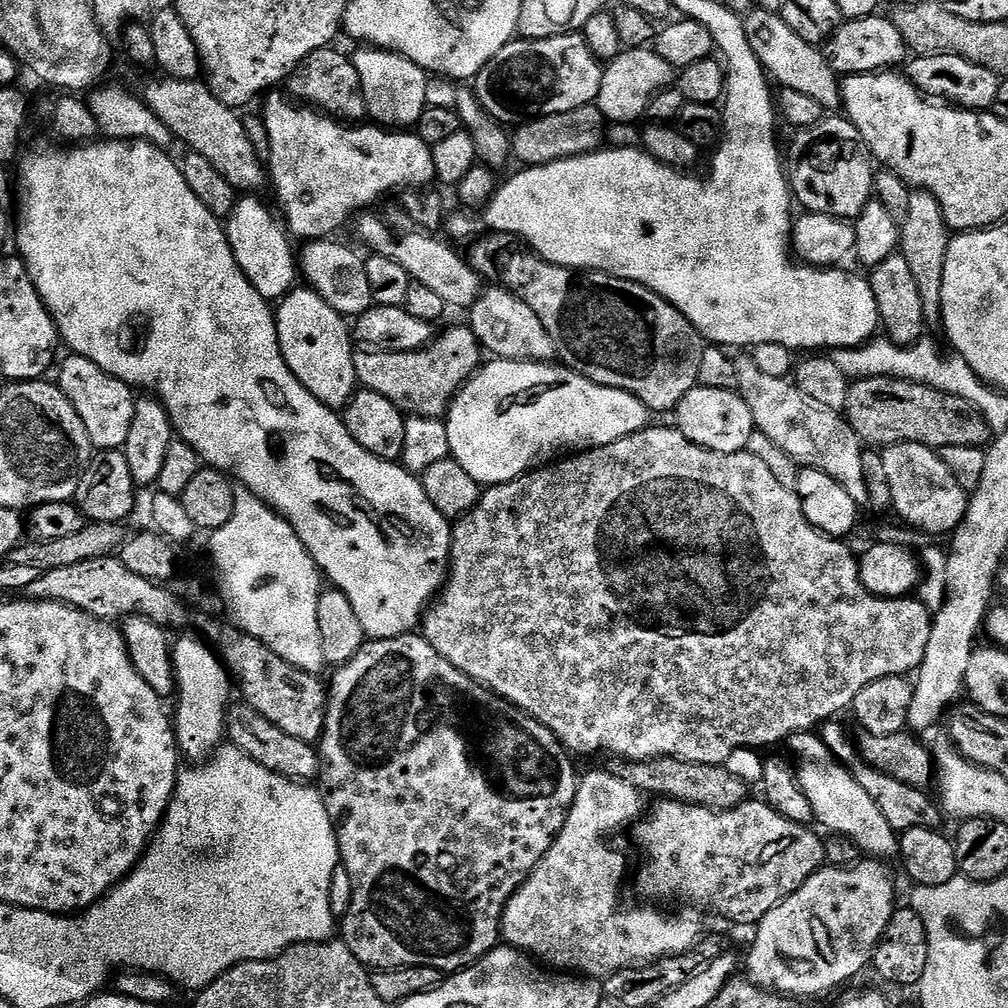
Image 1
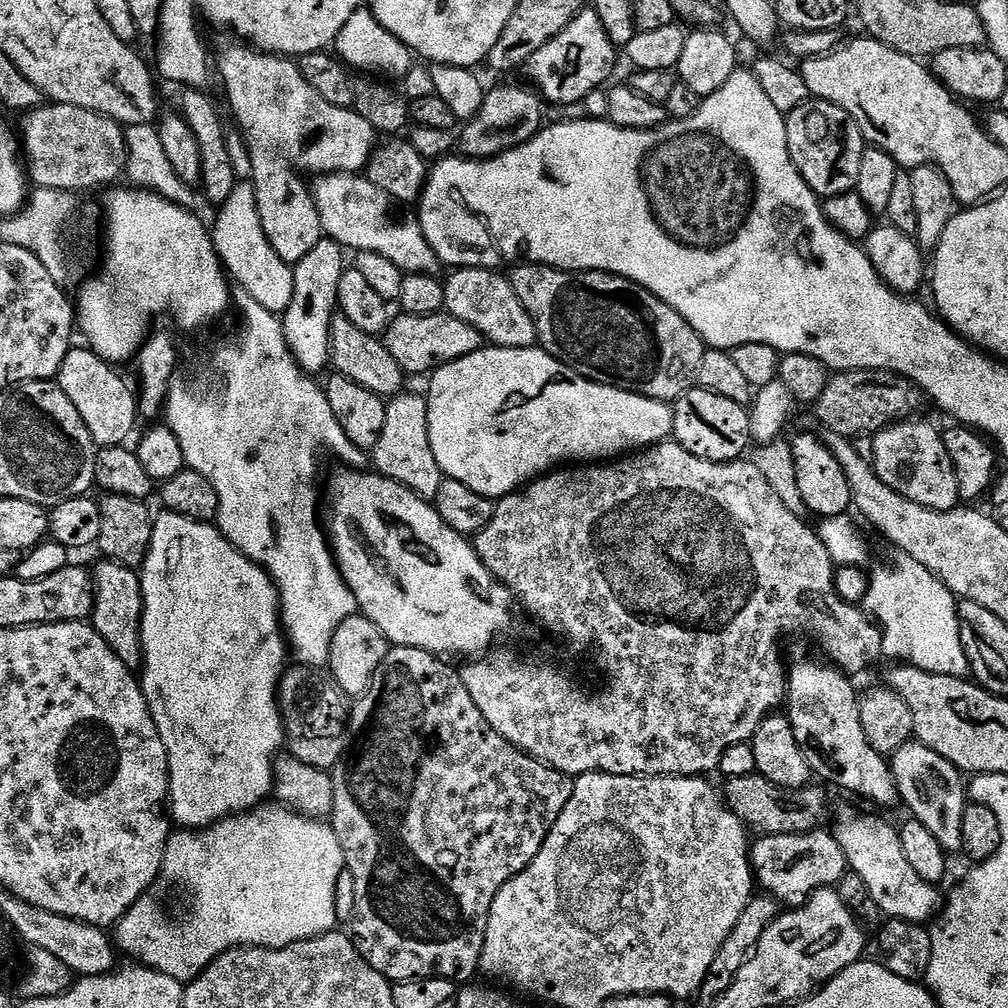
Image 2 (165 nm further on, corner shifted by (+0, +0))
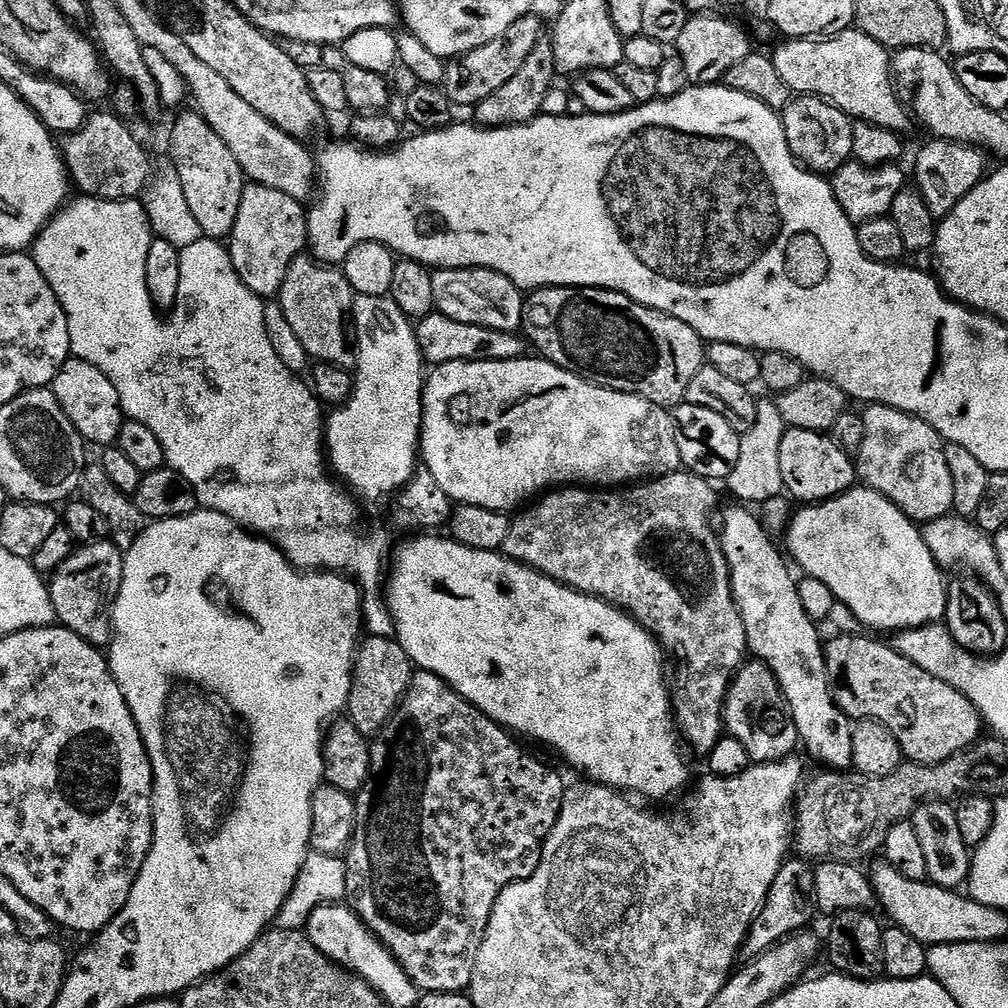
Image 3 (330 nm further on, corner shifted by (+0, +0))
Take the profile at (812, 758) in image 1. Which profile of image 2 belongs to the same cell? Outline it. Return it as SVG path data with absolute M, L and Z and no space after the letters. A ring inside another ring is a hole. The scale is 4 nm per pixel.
M852 816L834 828L834 835L842 846L842 854L848 859L849 869L866 882L869 897L885 917L924 924L937 915L942 904L942 896L940 900L936 893L937 885L928 884L914 874L910 862L906 862L906 854L902 854L900 833L895 827L891 828L876 816Z

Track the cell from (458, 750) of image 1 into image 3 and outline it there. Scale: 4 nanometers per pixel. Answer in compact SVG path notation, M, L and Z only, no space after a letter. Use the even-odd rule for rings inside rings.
M423 670L417 671L412 677L412 681L408 684L408 692L405 693L404 699L400 701L396 707L396 713L388 719L387 724L376 733L371 741L368 753L370 754L370 770L368 771L368 780L361 786L360 791L355 793L356 801L356 829L352 834L352 842L348 846L346 859L344 860L344 869L346 870L346 900L353 912L359 916L360 921L369 928L372 933L394 954L394 958L402 966L402 970L406 970L406 974L416 983L417 989L421 993L426 992L464 992L467 989L472 971L474 970L474 958L480 949L482 938L486 934L486 926L490 922L490 914L496 905L496 899L502 894L504 888L510 887L518 880L528 880L534 874L534 870L538 870L538 862L540 861L540 852L544 849L544 840L550 834L550 830L554 826L554 822L558 822L558 814L562 810L562 802L566 791L566 783L552 768L547 768L540 760L535 760L532 756L527 756L518 745L517 741L499 724L494 723L488 716L484 716L480 711L470 703L469 700L464 700L459 696L453 688L442 678L438 678L432 672Z

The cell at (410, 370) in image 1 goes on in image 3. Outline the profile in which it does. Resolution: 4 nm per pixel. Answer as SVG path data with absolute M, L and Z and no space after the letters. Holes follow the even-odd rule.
M301 254L296 257L296 261L286 270L286 278L280 284L278 293L278 303L282 308L282 313L286 316L286 321L290 322L290 327L298 336L298 341L308 352L313 361L325 364L345 363L348 352L350 356L350 336L344 333L344 315L351 313L354 308L354 293L350 282L344 277L343 271L339 267L331 264L321 264L319 260L308 254Z

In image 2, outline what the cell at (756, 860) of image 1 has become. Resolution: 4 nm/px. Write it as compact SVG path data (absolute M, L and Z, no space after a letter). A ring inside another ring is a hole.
M817 830L801 836L761 835L751 845L752 875L765 893L789 909L799 908L821 888L835 889L844 873L849 871L848 859L842 854L842 846L831 831Z

